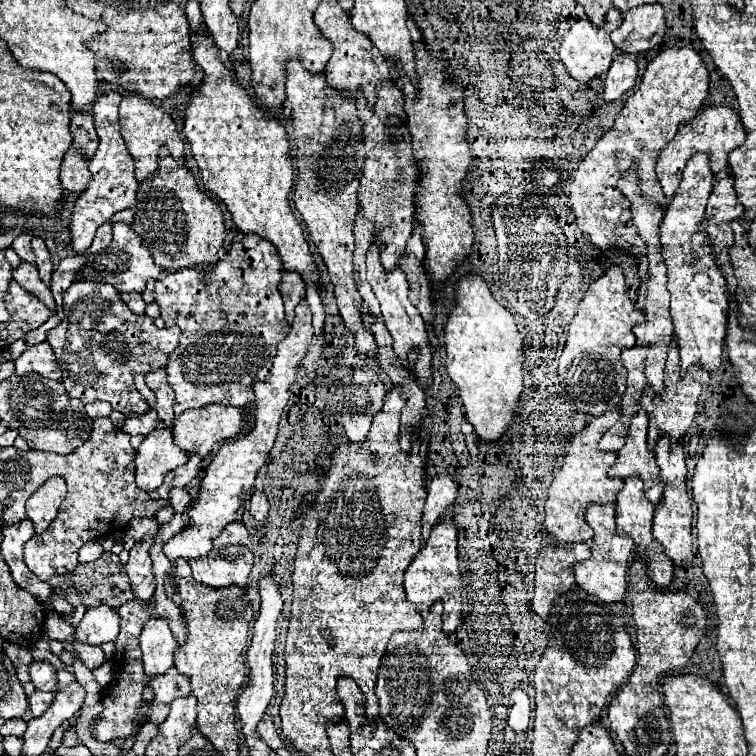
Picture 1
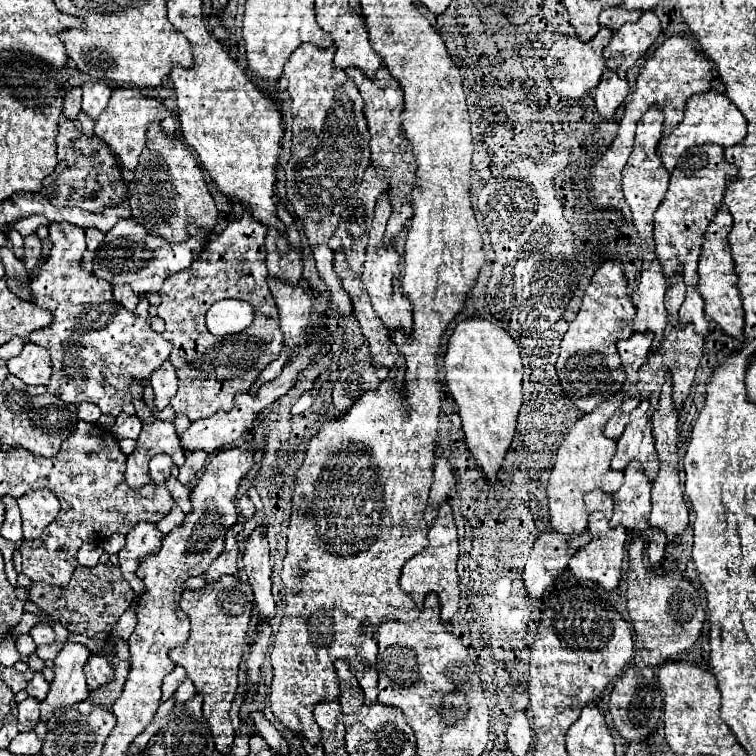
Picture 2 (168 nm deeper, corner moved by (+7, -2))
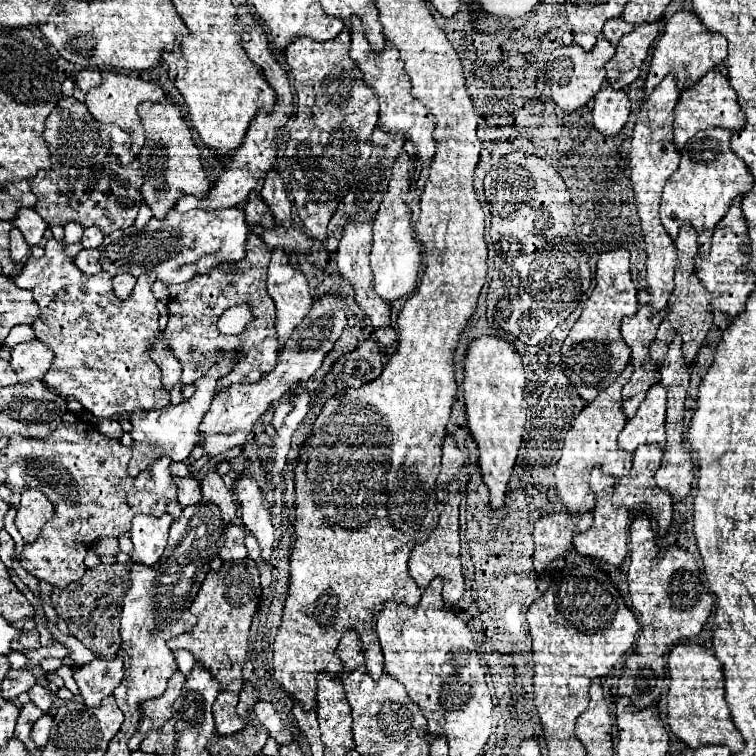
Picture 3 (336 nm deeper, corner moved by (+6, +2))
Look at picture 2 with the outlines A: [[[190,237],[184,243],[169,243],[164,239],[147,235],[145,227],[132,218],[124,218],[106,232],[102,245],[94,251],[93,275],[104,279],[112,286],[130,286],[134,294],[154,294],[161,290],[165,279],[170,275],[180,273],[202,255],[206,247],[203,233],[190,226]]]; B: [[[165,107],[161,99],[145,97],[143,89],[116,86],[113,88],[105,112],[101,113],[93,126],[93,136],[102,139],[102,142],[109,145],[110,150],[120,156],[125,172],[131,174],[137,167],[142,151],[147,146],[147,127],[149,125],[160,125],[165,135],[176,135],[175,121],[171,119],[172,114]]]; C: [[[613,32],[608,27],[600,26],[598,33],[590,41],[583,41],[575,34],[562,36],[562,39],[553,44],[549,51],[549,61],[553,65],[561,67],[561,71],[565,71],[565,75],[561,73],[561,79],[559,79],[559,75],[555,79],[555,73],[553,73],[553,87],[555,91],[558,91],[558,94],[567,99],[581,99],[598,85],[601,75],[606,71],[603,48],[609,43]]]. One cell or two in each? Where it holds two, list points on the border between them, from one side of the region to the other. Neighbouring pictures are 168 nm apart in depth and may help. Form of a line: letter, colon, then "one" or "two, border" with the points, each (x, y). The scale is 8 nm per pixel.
A: one
B: one
C: one

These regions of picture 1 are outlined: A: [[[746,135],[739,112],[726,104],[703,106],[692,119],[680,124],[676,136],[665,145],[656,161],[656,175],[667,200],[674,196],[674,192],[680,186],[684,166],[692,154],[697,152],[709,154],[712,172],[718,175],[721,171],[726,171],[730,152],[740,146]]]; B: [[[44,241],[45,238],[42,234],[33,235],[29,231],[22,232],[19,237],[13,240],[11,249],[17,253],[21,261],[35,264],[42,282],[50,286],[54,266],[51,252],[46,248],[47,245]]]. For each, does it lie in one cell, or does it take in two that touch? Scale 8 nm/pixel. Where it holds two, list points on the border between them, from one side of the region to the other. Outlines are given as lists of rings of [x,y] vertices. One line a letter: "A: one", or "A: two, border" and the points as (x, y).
A: one
B: two, border (34, 235), (31, 238), (30, 245), (35, 263)

